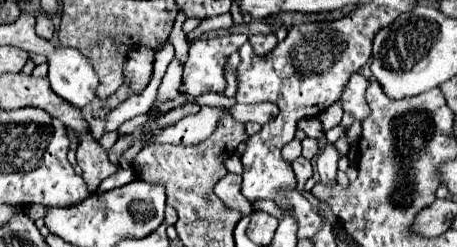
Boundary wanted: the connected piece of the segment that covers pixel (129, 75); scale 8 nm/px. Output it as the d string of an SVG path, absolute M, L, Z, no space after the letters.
M139 45L127 53L127 61L123 65L123 77L133 95L141 95L147 83L151 81L153 59L155 59L153 49L147 49L145 45Z

